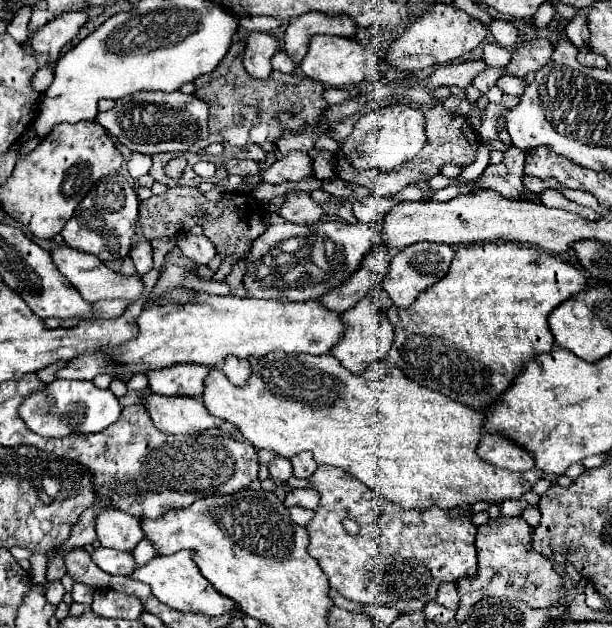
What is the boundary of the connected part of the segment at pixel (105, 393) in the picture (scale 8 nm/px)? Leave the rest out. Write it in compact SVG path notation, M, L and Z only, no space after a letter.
M54 380L44 390L32 392L20 406L18 416L24 424L44 438L66 438L70 434L92 434L102 432L114 424L122 408L110 390L100 390L88 380Z

